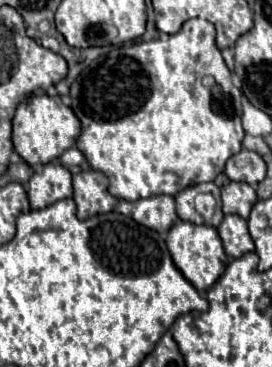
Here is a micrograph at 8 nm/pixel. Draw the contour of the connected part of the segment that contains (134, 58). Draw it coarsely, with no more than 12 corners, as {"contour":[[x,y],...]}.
{"contour":[[215,27],[109,47],[71,85],[117,199],[213,181],[241,149]]}

